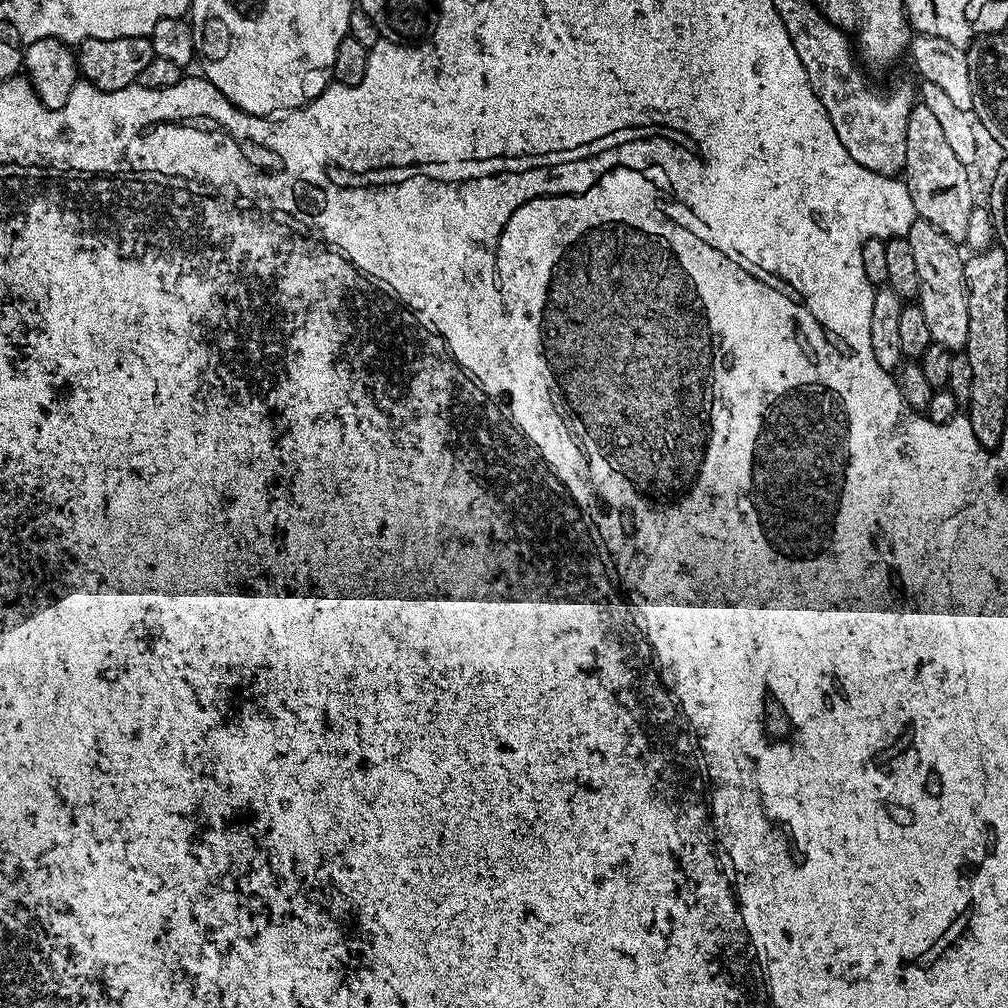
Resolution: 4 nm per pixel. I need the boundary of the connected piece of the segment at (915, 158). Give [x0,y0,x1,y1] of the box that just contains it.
[902,104,974,242]

